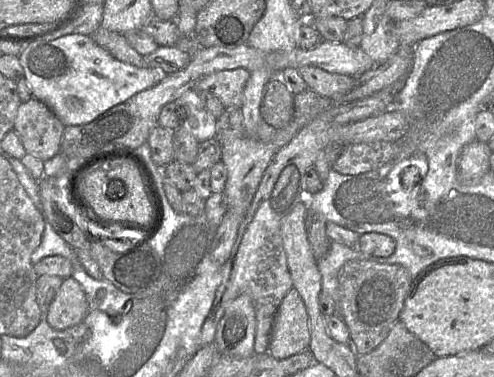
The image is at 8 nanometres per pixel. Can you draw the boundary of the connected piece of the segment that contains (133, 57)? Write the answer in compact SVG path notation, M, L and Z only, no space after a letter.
M100 27L92 34L94 41L106 49L119 61L131 64L139 68L147 68L148 63L126 40L124 34Z

